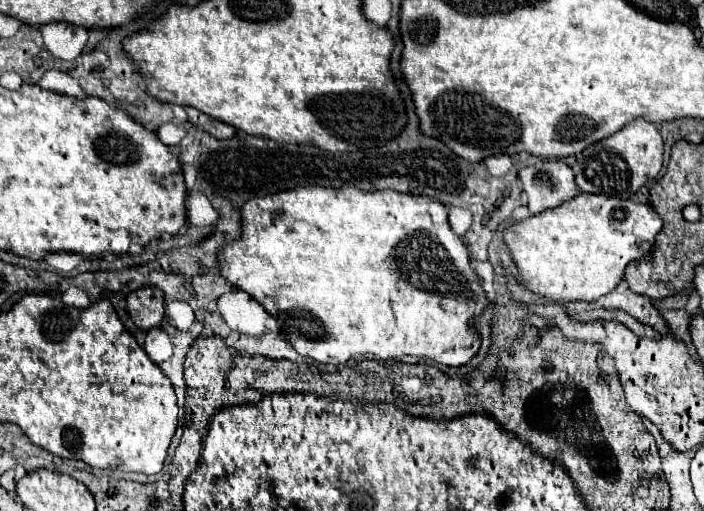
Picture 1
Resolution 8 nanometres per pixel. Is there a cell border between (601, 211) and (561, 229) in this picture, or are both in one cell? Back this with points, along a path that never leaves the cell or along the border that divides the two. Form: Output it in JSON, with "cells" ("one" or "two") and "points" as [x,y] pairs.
{"cells":"one","points":[[597,228]]}

